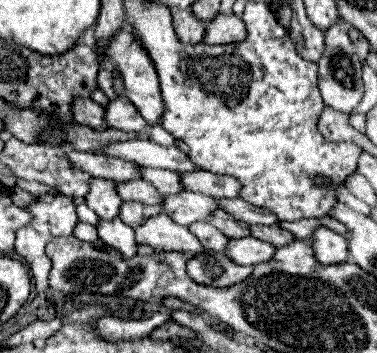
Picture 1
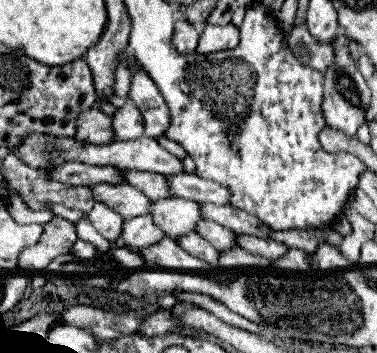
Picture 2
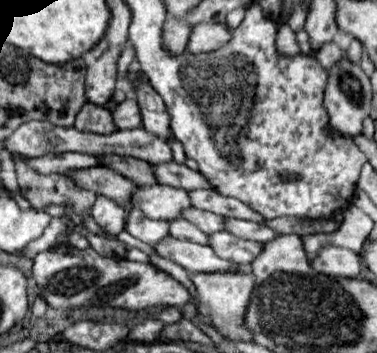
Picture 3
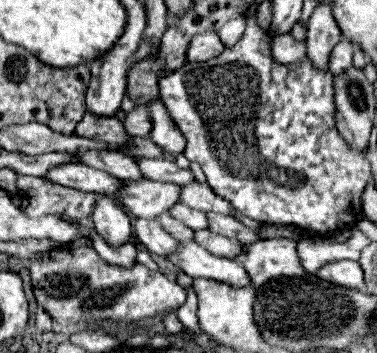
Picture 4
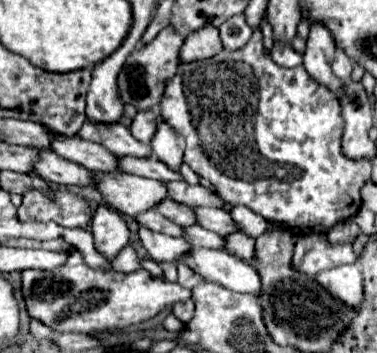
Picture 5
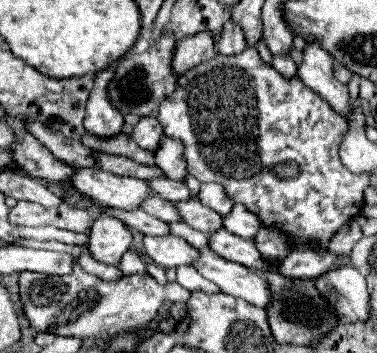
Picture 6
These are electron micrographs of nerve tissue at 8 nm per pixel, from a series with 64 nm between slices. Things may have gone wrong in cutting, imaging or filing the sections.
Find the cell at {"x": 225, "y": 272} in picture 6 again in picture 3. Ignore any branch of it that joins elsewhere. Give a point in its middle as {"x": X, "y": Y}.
{"x": 196, "y": 258}

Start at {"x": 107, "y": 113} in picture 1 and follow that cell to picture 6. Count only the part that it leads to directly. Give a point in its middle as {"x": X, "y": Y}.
{"x": 148, "y": 131}

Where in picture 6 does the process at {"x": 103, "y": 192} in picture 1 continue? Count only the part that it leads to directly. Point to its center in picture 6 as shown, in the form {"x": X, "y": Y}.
{"x": 110, "y": 240}

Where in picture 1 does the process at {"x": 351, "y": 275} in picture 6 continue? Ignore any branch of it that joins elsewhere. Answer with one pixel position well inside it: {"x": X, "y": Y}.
{"x": 330, "y": 248}

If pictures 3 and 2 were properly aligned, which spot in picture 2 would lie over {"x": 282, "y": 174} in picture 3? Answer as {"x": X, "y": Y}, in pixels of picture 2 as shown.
{"x": 283, "y": 182}

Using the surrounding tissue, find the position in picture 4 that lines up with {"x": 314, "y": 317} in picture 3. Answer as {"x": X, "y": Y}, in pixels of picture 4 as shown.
{"x": 313, "y": 314}

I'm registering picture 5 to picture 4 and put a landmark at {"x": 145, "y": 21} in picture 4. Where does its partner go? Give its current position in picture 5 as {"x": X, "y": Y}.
{"x": 142, "y": 14}

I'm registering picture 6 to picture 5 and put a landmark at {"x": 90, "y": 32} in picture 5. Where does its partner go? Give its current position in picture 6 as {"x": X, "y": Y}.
{"x": 91, "y": 34}

